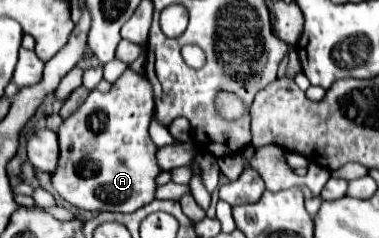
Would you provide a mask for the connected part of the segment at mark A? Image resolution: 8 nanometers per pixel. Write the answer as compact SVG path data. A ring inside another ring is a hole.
M126 69L122 77L112 85L108 93L92 91L86 101L58 127L60 157L58 167L52 173L52 187L70 205L86 211L116 211L134 213L136 209L148 205L154 199L156 175L160 173L156 165L156 145L148 135L148 125L154 111L154 99L150 99L150 83L142 73Z

